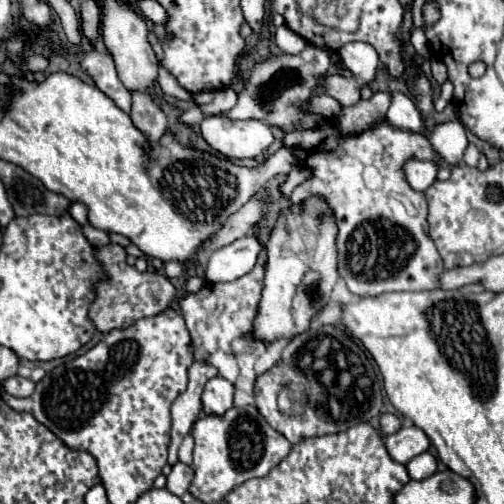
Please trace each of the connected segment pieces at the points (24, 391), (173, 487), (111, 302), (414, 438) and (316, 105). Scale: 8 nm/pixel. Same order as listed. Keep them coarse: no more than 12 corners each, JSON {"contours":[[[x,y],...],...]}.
{"contours":[[[10,377],[4,389],[14,397],[30,397],[34,383],[24,377]],[[178,461],[168,475],[166,489],[182,497],[188,491],[192,467]],[[122,245],[94,251],[106,271],[88,317],[100,333],[164,313],[174,285],[136,271]],[[404,425],[384,439],[390,457],[406,463],[428,451],[428,435]],[[330,95],[312,97],[307,111],[337,118],[341,105]]]}

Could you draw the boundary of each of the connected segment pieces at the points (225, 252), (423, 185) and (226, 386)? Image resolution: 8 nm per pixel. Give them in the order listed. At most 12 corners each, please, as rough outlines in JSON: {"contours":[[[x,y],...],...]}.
{"contours":[[[246,235],[212,253],[210,283],[250,273],[262,251],[256,235]],[[412,157],[404,163],[408,185],[426,191],[436,181],[438,163]],[[214,377],[202,393],[206,415],[224,415],[232,407],[234,385]]]}

